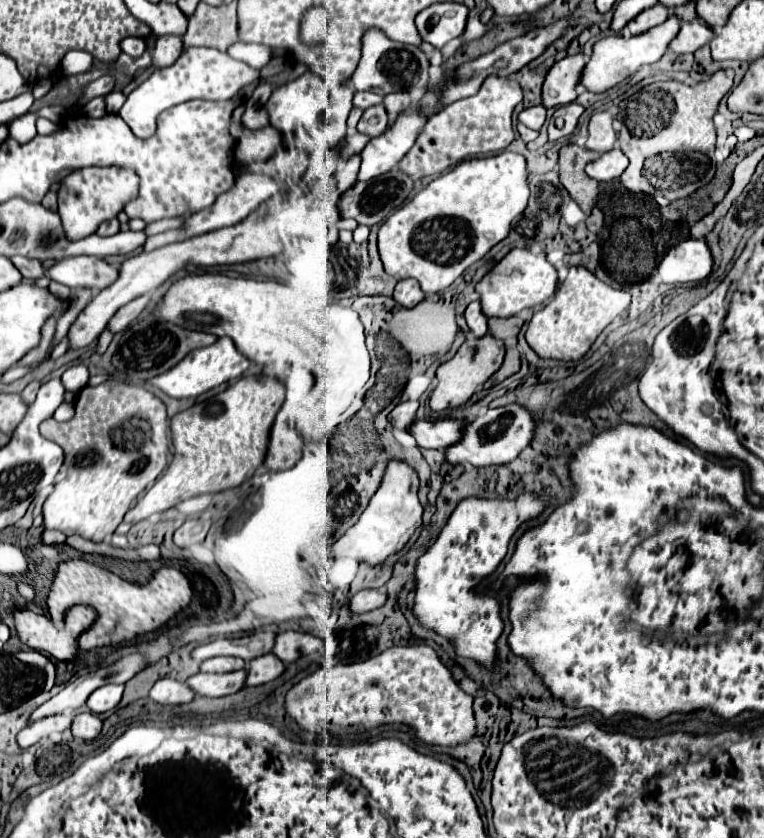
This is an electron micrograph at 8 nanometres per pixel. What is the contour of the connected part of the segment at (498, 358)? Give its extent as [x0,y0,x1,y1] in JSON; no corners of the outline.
[430,334,504,412]

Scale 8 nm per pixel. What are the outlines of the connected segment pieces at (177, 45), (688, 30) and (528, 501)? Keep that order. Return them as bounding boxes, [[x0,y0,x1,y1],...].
[[152,36,182,68],[670,18,716,54],[414,494,548,668]]

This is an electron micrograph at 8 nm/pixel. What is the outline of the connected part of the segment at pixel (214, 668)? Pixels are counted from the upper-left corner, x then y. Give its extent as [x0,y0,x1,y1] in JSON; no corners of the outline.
[200,656,246,672]

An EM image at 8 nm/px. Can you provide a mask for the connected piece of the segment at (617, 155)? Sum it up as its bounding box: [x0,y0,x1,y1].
[586,148,628,182]

